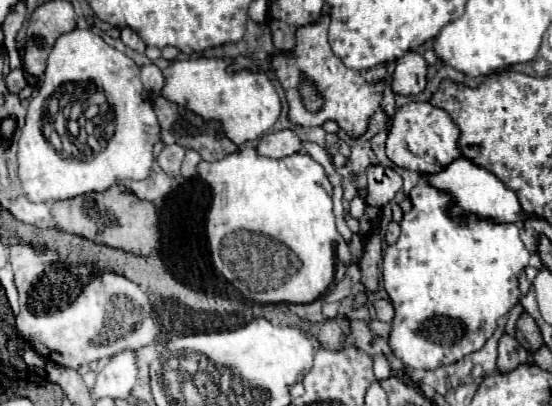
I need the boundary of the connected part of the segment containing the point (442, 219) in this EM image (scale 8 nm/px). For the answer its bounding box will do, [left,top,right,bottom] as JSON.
[383,184,531,370]

